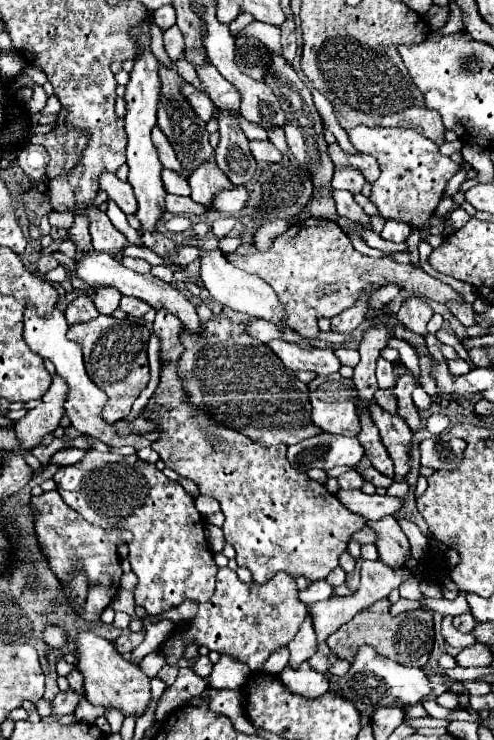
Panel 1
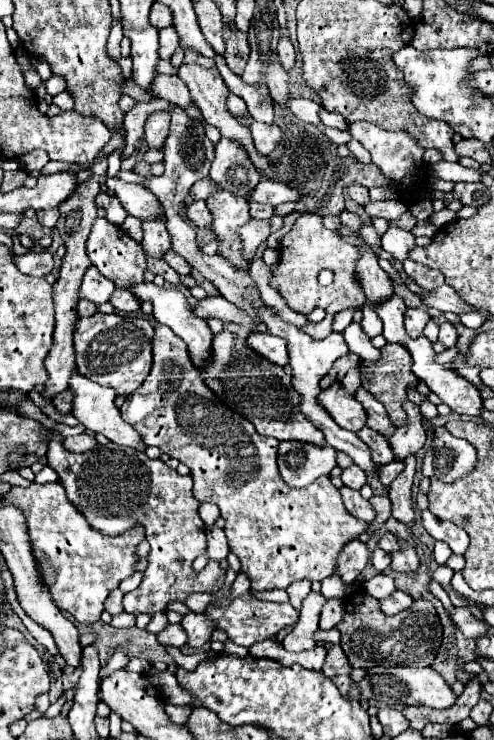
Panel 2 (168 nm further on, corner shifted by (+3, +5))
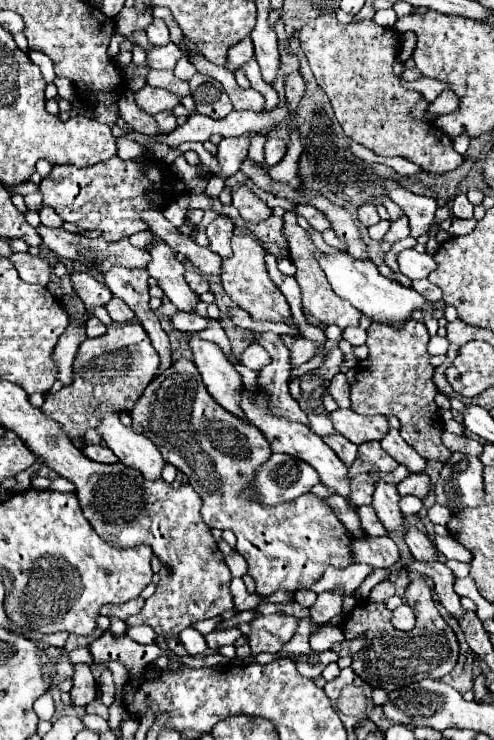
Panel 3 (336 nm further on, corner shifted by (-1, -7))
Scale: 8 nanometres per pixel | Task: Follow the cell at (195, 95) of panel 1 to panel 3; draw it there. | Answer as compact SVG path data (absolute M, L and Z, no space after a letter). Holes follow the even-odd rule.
M144 86L134 96L136 96L136 104L142 110L146 110L148 114L158 114L162 110L172 110L182 100L174 92L168 92L168 90L162 90L162 88L152 88L152 86Z

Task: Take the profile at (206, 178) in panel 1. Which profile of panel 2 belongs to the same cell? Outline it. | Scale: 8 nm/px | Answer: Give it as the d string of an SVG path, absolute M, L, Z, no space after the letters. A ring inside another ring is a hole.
M218 190L218 194L206 200L206 204L214 216L212 232L218 240L218 254L226 258L234 268L248 270L250 264L242 256L242 240L238 234L238 228L250 220L246 198L238 198L226 190Z

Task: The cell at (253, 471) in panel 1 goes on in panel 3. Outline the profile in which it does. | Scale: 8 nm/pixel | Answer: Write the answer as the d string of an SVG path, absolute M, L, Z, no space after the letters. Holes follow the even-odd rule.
M182 356L176 362L172 362L166 372L160 372L144 390L144 394L138 398L138 402L130 410L130 416L132 416L132 428L154 440L154 444L162 452L162 458L188 476L190 486L202 498L204 522L210 528L232 530L236 534L238 538L236 550L248 562L248 574L256 582L256 594L270 596L278 590L286 594L296 594L298 590L310 590L322 578L328 566L350 566L354 562L350 532L336 518L336 514L330 512L330 508L326 508L326 502L316 494L306 494L300 500L294 500L290 504L280 504L274 508L266 508L264 504L258 504L258 500L254 500L252 480L258 468L272 456L270 444L256 426L224 410L208 394L192 360ZM188 392L194 392L190 416L188 416Z

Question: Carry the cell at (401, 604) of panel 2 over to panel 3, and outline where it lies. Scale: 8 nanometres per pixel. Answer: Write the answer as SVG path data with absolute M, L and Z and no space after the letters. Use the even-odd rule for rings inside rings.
M402 604L398 606L394 612L392 612L392 624L394 628L406 632L406 630L412 630L414 628L414 612L408 604Z

